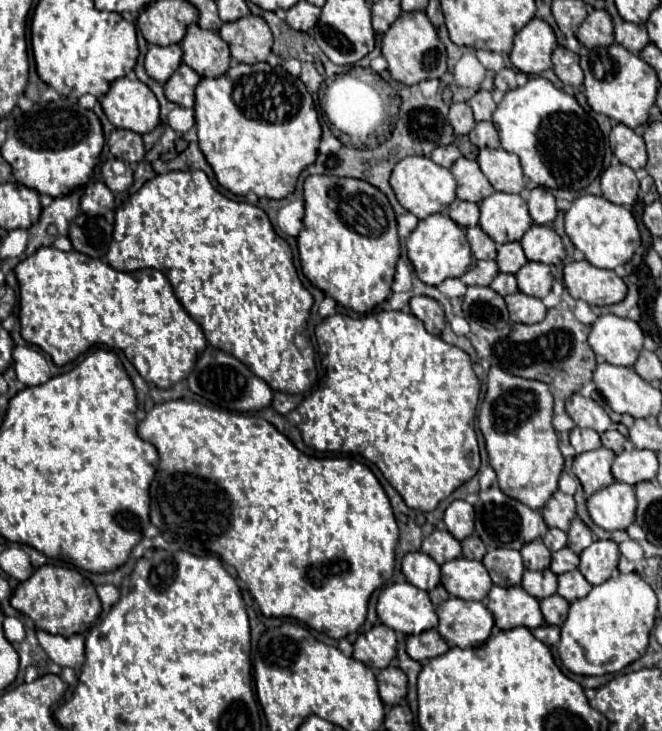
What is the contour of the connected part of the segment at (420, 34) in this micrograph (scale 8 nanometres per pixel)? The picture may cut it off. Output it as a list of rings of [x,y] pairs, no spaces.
[[[401,11],[397,21],[385,31],[381,51],[389,63],[391,77],[403,85],[417,85],[425,79],[441,79],[447,73],[445,45],[439,41],[435,27],[423,11]]]

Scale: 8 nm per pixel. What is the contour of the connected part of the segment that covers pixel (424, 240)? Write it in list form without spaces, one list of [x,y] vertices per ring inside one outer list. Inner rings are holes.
[[[435,213],[421,219],[417,229],[405,241],[407,255],[415,267],[417,277],[427,285],[439,285],[447,277],[461,277],[471,265],[471,249],[465,237],[465,229],[459,227],[449,215]]]

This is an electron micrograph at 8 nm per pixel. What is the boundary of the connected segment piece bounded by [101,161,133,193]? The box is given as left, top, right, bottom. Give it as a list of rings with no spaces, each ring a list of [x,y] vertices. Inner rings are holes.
[[[107,161],[103,167],[101,167],[101,173],[103,173],[103,181],[105,185],[113,191],[113,193],[121,193],[121,191],[127,191],[133,183],[133,171],[127,169],[123,175],[115,175],[111,171],[111,161]]]

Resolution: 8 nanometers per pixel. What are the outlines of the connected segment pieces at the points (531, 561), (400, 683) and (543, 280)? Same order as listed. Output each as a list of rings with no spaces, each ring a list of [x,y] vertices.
[[[541,541],[525,543],[521,549],[521,557],[529,571],[543,571],[551,563],[551,551]]]
[[[385,667],[377,673],[379,695],[385,705],[399,705],[407,695],[407,675],[399,667]]]
[[[529,261],[527,265],[523,265],[517,271],[517,283],[519,283],[519,291],[525,295],[533,295],[543,299],[549,291],[551,291],[551,283],[553,283],[553,275],[549,271],[547,265],[543,263],[535,263]]]

